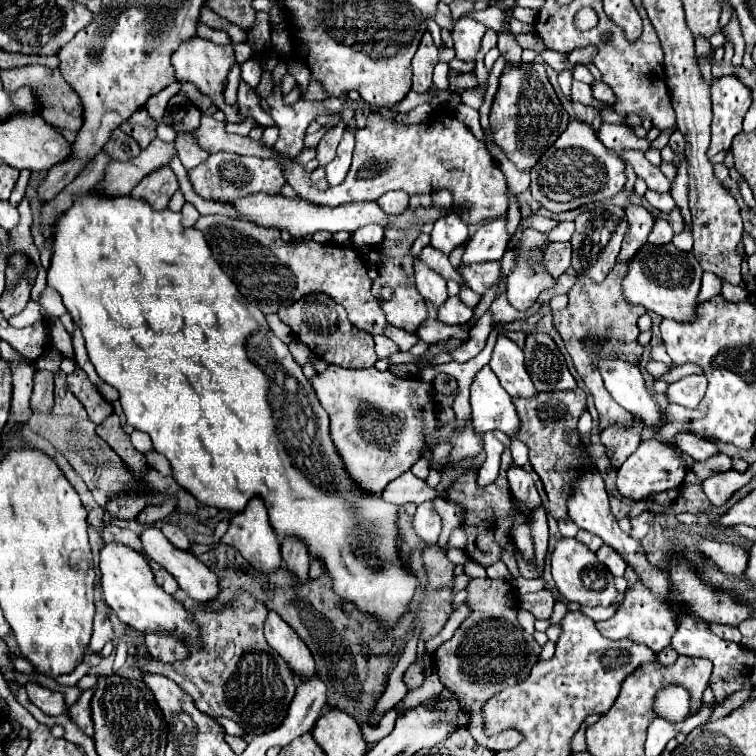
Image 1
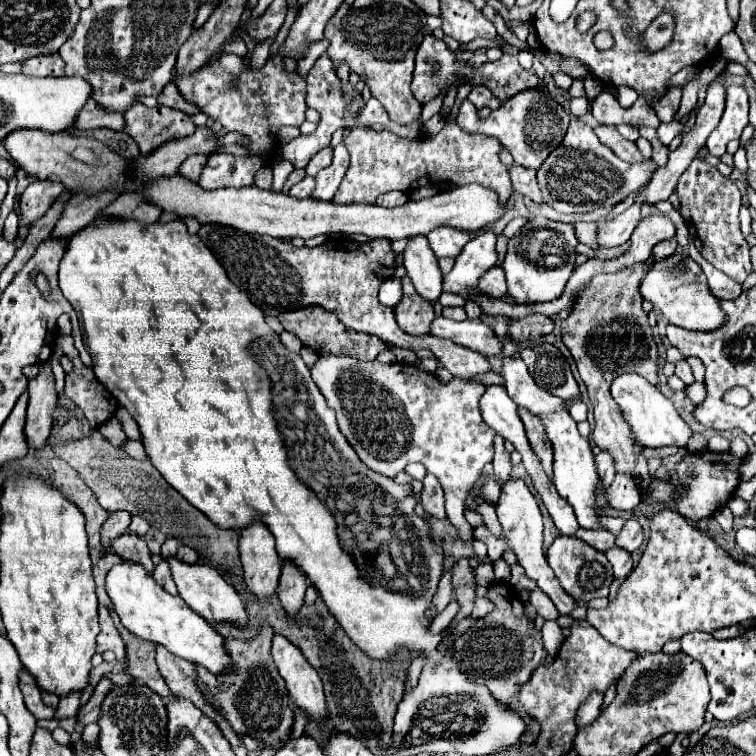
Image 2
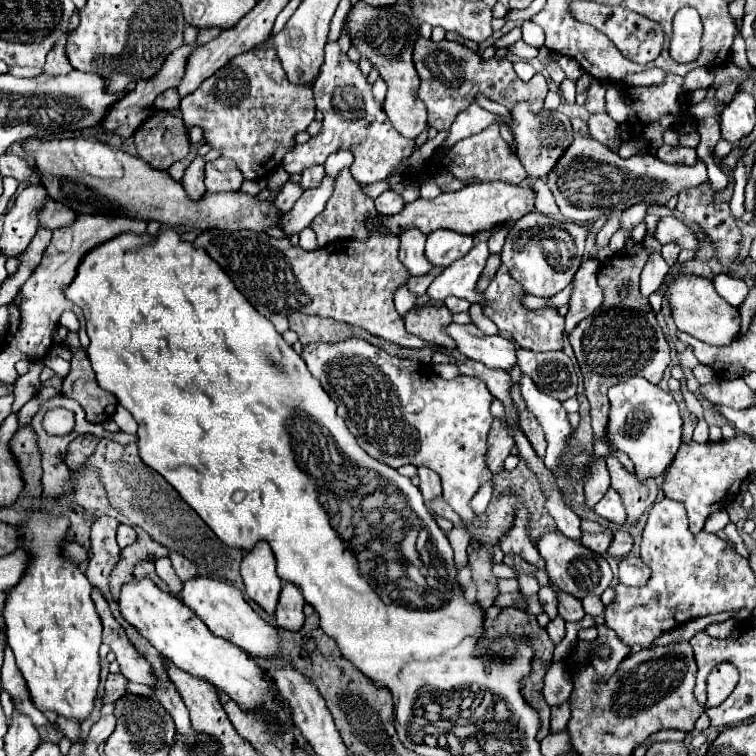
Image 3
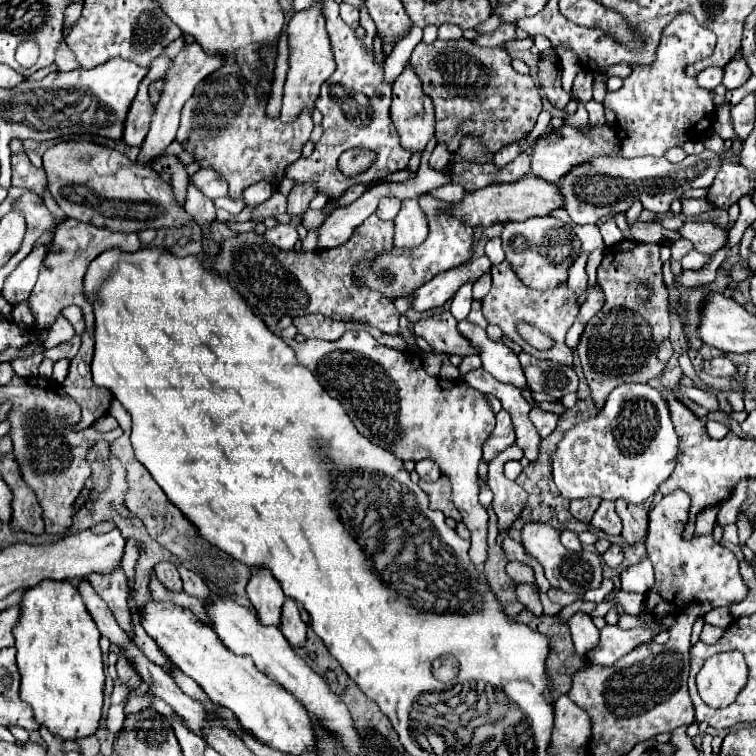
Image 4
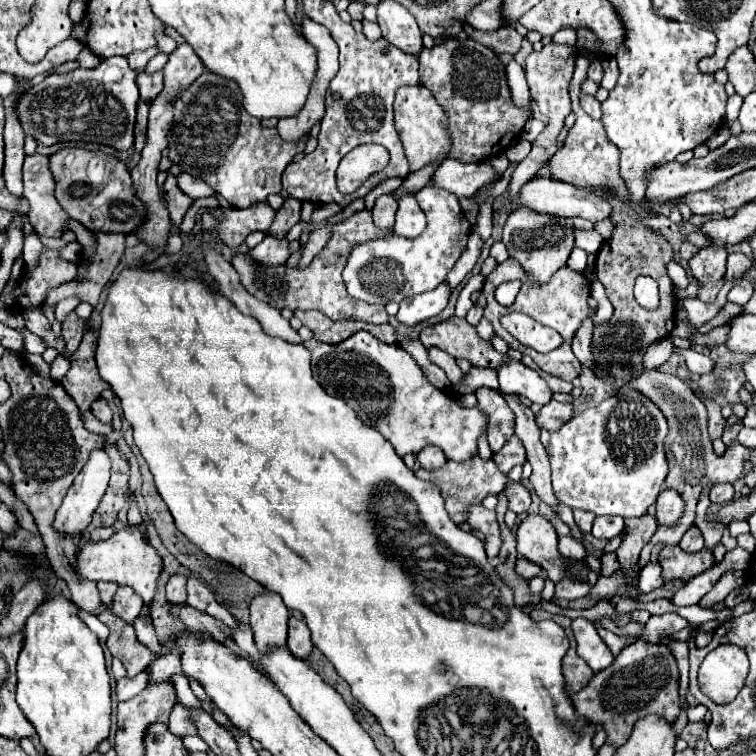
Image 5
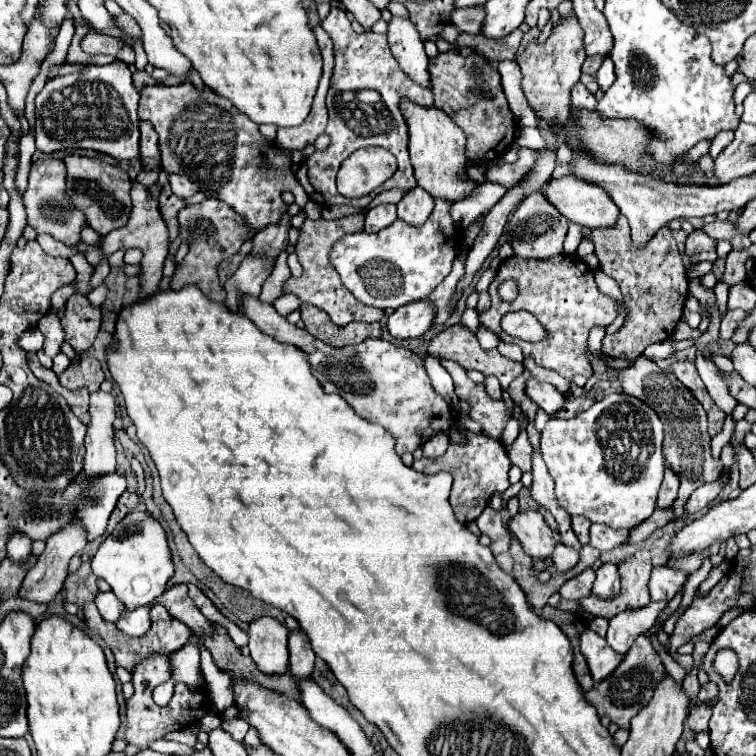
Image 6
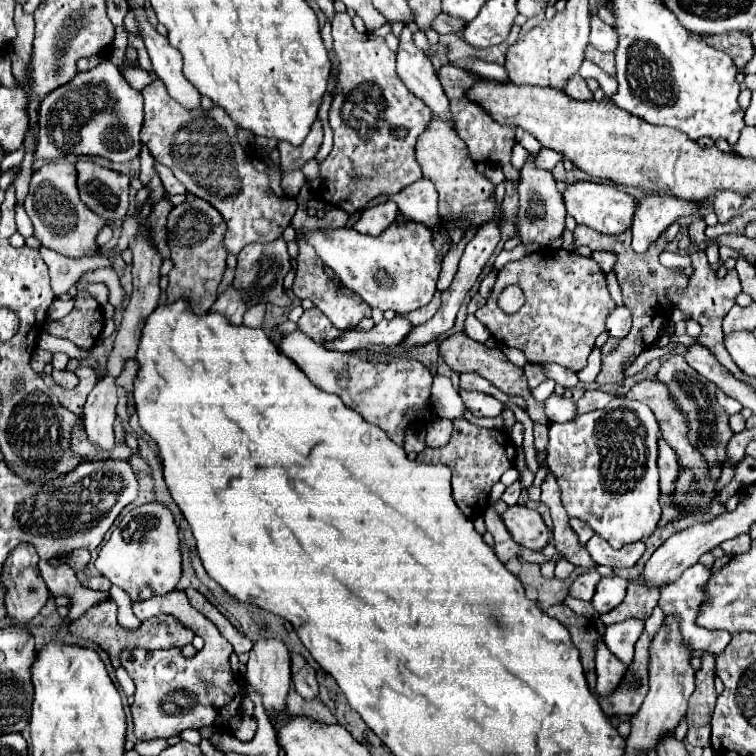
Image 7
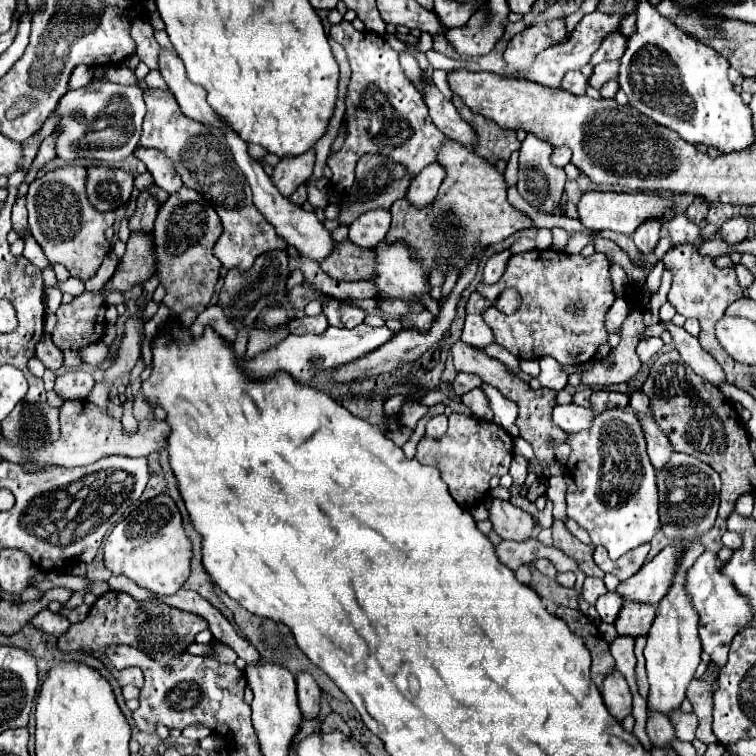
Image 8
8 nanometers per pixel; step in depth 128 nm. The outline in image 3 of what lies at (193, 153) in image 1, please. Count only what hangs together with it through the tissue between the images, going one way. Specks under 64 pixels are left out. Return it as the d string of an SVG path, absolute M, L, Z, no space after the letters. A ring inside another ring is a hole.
M198 156L190 162L190 166L184 172L182 186L184 186L190 200L200 200L206 192L206 188L204 188L204 164L206 162Z

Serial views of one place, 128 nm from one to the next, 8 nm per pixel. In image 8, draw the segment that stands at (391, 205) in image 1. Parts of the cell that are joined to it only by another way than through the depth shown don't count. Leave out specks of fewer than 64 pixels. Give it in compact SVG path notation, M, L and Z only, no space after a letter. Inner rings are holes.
M370 210L350 224L348 240L360 248L374 248L384 240L388 228L390 228L390 212Z

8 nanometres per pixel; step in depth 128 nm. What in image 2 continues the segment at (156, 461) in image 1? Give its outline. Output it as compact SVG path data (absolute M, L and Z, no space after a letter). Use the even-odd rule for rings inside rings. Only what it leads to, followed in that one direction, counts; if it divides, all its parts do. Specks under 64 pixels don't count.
M126 440L124 442L124 448L122 448L128 456L132 456L132 458L136 458L136 460L148 460L148 456L146 456L146 452L144 452L144 446L142 446L142 442L140 440Z

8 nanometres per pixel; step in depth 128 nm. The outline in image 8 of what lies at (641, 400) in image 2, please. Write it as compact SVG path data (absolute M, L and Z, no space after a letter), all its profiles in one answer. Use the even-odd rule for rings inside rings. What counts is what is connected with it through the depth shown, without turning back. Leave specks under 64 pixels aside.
M606 410L596 416L588 432L568 434L568 444L572 448L572 454L564 470L564 478L568 484L566 492L568 518L576 520L590 534L594 546L604 546L612 560L620 558L632 548L638 548L640 544L650 542L652 536L660 530L658 490L656 490L656 470L646 454L644 434L638 416L626 410Z

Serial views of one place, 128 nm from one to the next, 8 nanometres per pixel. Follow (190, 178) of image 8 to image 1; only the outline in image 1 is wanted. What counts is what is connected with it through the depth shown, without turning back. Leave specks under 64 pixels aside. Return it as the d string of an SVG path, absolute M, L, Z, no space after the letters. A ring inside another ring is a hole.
M200 36L184 40L184 44L180 44L180 48L172 56L172 66L176 68L176 80L192 82L204 96L208 96L212 100L212 104L216 104L216 108L220 108L226 114L226 122L240 124L246 118L240 116L238 102L228 104L224 100L224 90L226 90L226 84L228 84L228 72L234 64L236 64L236 58L234 58L232 46L218 46L218 44L214 44L210 40L204 40Z

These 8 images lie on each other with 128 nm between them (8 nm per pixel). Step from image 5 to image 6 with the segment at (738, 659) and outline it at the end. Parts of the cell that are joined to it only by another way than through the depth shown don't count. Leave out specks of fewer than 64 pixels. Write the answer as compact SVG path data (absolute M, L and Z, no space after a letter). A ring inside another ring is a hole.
M720 650L716 654L714 664L716 664L716 670L724 676L724 680L732 680L732 676L736 674L736 668L738 668L738 660L732 650Z

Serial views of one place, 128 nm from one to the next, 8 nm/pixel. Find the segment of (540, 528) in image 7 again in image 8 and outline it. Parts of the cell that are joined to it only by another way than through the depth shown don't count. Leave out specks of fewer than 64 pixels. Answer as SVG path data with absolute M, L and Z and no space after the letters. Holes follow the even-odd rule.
M494 498L490 504L490 522L494 526L494 532L504 538L504 540L528 540L532 538L534 532L534 520L528 512L524 512L522 508Z

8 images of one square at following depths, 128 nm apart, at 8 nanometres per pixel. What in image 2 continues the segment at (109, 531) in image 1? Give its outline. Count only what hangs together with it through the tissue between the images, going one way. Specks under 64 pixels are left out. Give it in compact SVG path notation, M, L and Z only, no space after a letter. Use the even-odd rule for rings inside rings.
M120 536L116 542L112 542L112 550L122 558L122 560L130 560L130 562L138 562L142 564L148 574L154 572L154 562L150 560L150 550L144 542L144 538L138 536Z

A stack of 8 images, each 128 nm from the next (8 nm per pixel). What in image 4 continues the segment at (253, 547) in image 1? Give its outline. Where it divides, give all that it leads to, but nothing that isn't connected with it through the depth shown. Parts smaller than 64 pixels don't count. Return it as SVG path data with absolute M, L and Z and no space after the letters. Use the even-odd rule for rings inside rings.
M254 568L252 570L252 580L248 582L248 600L256 608L256 616L260 624L266 626L280 626L280 616L282 616L282 604L286 600L280 584L268 570Z

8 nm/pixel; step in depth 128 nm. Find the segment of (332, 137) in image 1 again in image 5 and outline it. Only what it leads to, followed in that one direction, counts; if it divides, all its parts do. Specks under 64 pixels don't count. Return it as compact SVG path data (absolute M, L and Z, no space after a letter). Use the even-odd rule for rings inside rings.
M288 198L284 202L284 206L276 212L276 218L272 222L272 226L268 228L268 232L264 232L266 236L274 236L274 238L286 238L288 230L300 222L300 208L302 202L296 198Z

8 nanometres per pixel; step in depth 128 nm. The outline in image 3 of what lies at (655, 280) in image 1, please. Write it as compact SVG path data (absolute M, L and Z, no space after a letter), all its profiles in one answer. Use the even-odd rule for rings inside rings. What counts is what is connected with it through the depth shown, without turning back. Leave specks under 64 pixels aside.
M670 276L668 290L670 304L672 304L672 316L680 332L686 332L700 342L712 344L712 346L724 346L732 344L740 332L740 312L736 306L728 304L718 292L714 290L710 280L704 280L700 276Z

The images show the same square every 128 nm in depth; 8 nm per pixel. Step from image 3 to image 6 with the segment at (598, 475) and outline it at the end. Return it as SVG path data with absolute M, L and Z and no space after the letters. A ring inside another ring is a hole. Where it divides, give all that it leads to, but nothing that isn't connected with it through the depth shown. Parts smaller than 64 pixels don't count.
M572 516L572 528L574 528L574 532L576 532L576 536L578 536L578 540L580 540L580 544L584 546L584 544L588 544L588 540L590 540L590 536L588 536L588 530L590 530L590 520L588 518L582 518L582 516Z

